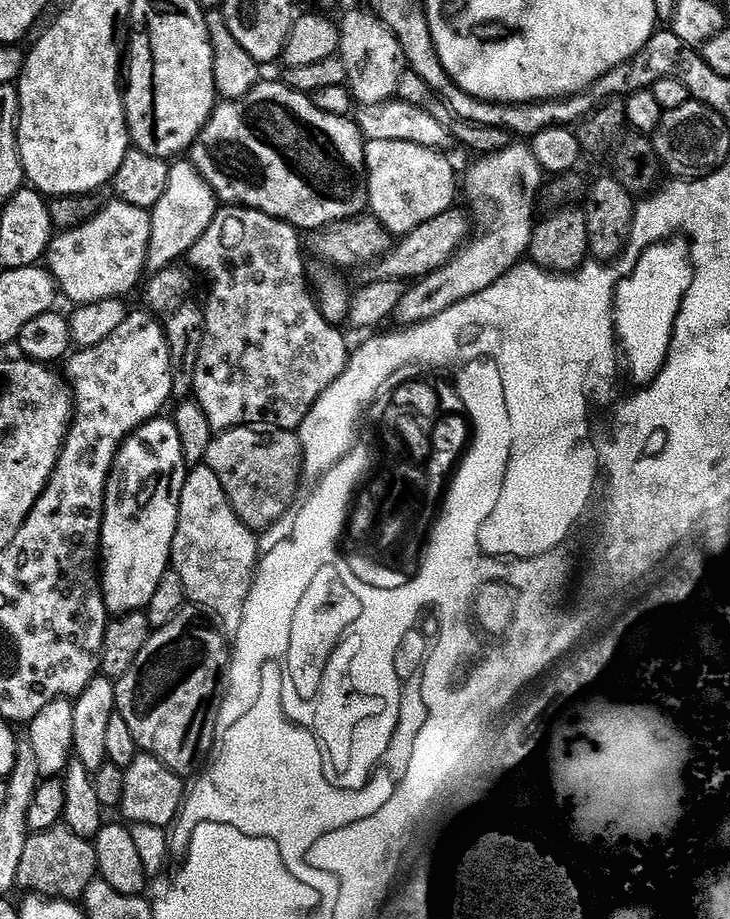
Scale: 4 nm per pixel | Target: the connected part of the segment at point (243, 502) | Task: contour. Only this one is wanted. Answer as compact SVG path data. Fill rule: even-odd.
M245 426L221 431L209 443L206 457L207 467L213 468L224 487L224 495L253 530L268 528L271 524L279 525L283 518L289 515L288 507L296 496L296 487L301 487L304 471L304 454L300 445L300 437L295 431L288 431L275 426Z

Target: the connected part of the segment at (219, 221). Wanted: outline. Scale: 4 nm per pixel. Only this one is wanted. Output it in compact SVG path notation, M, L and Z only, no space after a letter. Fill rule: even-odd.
M229 207L219 209L213 218L209 228L191 249L189 249L186 260L200 271L209 285L214 282L212 268L220 260L220 250L226 256L226 266L242 264L242 270L250 270L248 266L256 266L254 260L282 260L288 268L306 268L306 258L300 253L301 233L278 217L272 217L268 213L259 212L256 208Z

